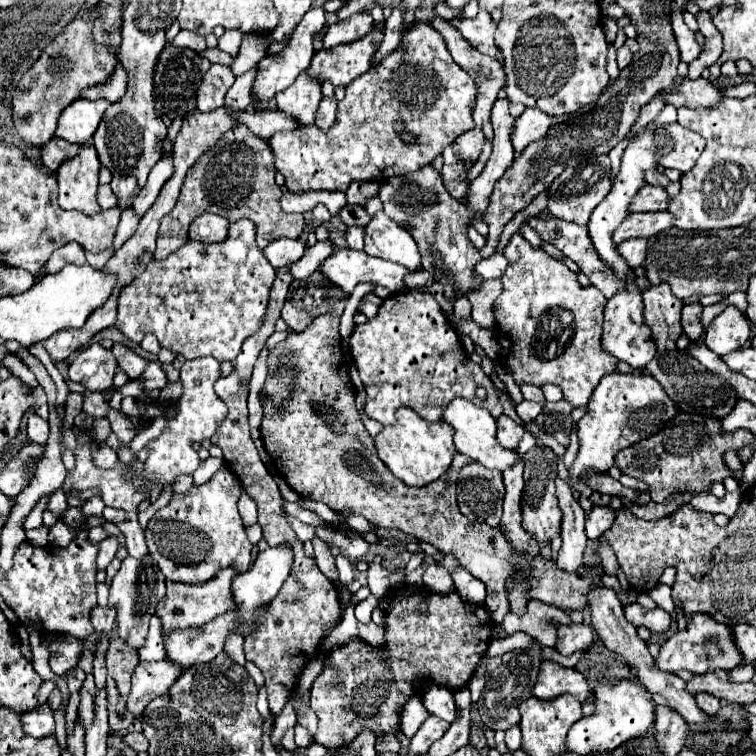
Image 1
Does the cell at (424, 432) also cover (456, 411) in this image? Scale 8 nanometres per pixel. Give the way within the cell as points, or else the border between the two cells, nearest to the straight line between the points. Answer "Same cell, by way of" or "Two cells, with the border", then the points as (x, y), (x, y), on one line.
Two cells, with the border (443, 420), (455, 429), (453, 440), (457, 452)

